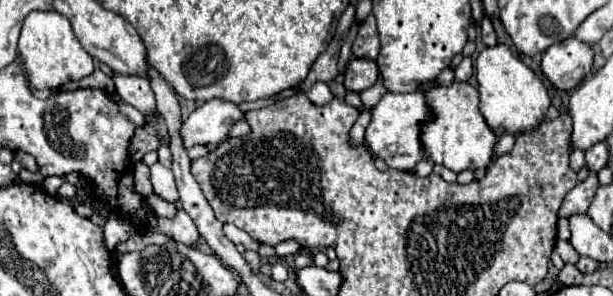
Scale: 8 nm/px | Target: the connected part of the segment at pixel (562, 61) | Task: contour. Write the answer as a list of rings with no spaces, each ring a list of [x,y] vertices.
[[[572,36],[558,44],[552,44],[542,54],[540,66],[542,74],[552,82],[552,86],[556,86],[558,90],[572,90],[590,72],[592,60],[592,48]]]

